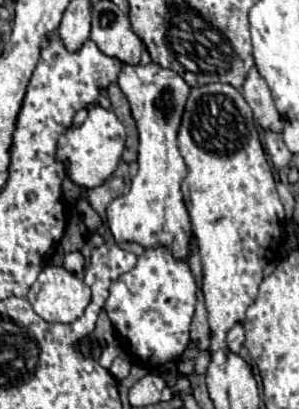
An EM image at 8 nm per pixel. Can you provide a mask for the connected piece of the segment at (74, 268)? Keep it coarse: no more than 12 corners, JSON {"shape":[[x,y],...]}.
{"shape":[[66,253],[62,266],[72,274],[84,272],[84,256]]}

